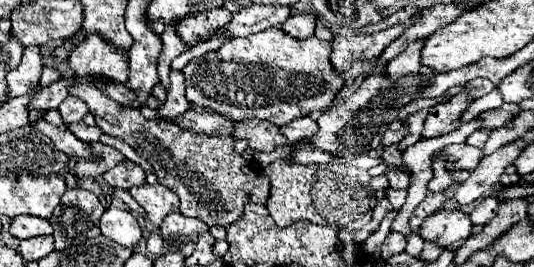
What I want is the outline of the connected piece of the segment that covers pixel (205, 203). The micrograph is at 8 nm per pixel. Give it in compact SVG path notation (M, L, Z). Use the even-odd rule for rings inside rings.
M72 83L68 85L68 93L88 105L88 111L94 115L96 125L104 133L120 133L120 139L154 167L158 183L172 189L180 197L182 215L196 217L208 227L228 227L242 217L246 203L268 201L270 179L264 171L252 169L250 163L236 153L232 137L196 135L194 131L182 129L180 125L160 117L148 121L138 109L120 107L92 83Z

